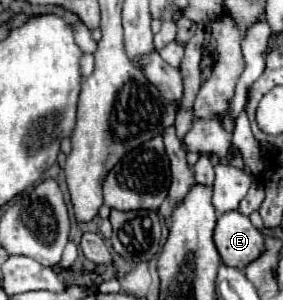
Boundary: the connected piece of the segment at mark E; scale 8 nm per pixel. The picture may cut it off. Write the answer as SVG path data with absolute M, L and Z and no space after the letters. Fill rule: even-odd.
M239 211L223 213L215 227L215 245L223 263L245 269L265 251L263 233Z

